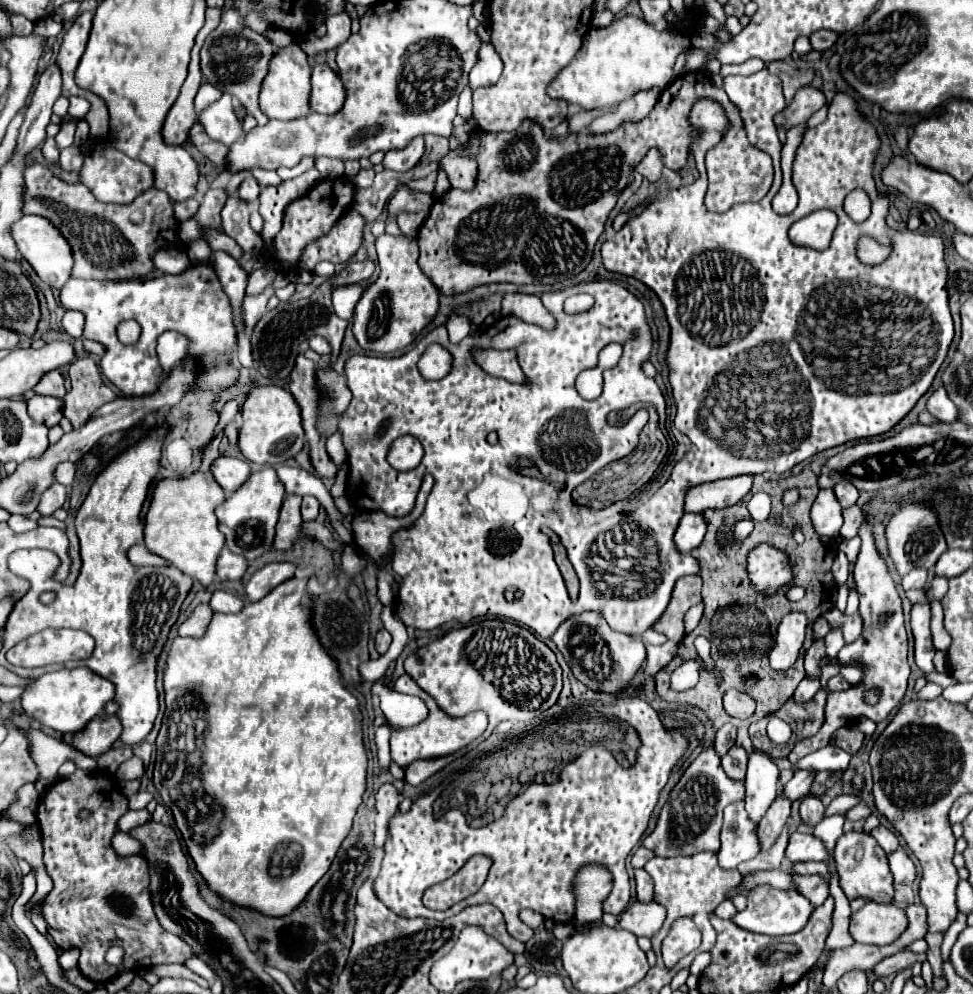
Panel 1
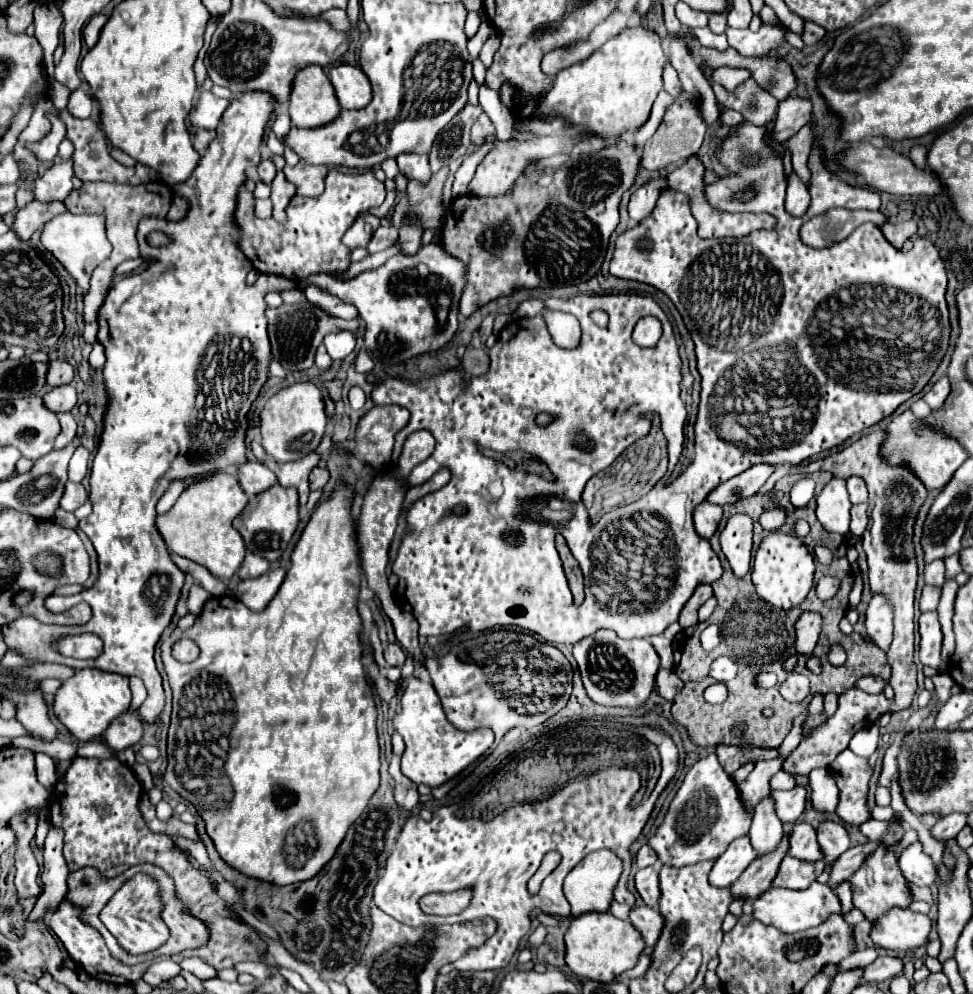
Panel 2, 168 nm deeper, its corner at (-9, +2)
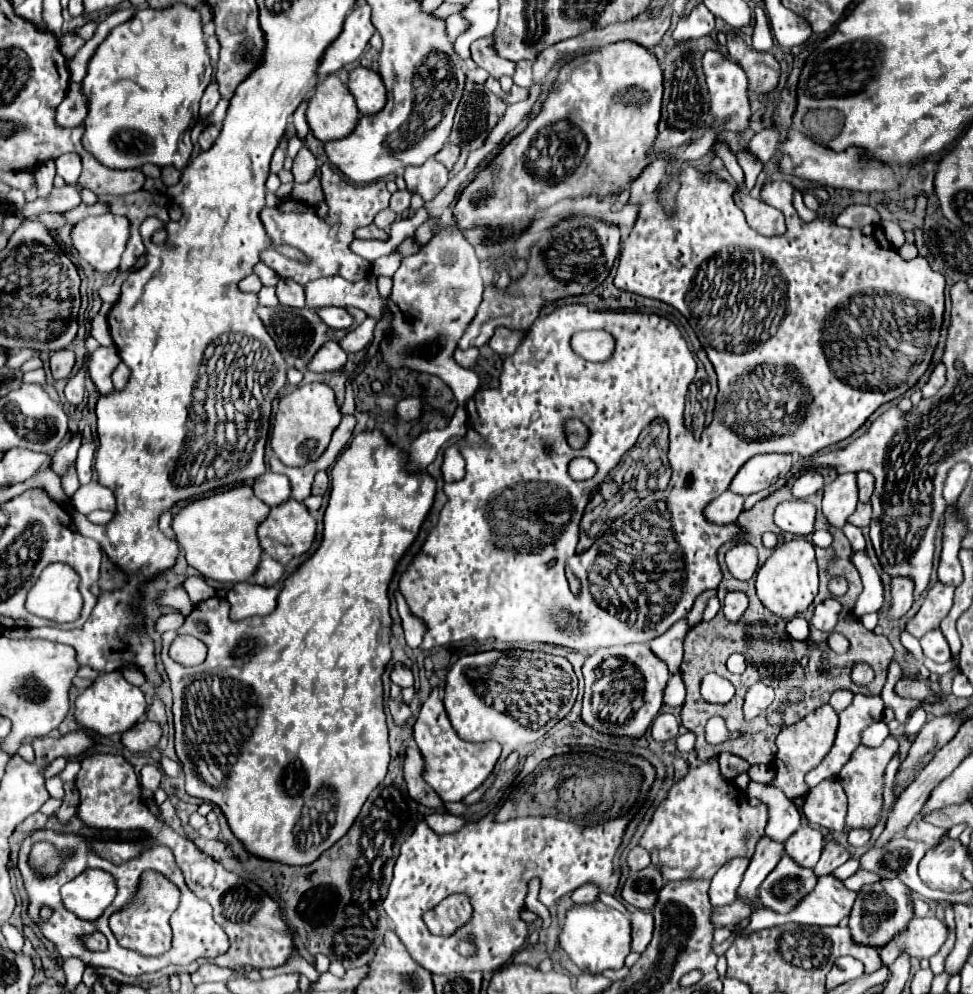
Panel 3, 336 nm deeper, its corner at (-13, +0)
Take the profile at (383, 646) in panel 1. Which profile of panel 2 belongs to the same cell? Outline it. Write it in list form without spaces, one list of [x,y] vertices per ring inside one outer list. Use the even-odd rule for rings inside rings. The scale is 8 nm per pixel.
[[[396,643],[386,645],[386,649],[384,649],[384,657],[386,657],[386,663],[388,663],[388,665],[394,665],[394,667],[404,665],[404,661],[406,661],[406,655],[404,655],[402,647],[396,645]]]

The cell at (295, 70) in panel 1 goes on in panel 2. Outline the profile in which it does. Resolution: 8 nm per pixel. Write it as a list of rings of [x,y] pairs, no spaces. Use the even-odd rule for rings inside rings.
[[[310,65],[294,75],[288,115],[294,127],[320,127],[340,113],[334,87],[324,69]]]

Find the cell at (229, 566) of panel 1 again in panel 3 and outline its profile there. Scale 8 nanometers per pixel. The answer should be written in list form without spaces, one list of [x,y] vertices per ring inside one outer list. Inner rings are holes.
[[[262,557],[258,571],[254,575],[254,581],[258,585],[266,585],[266,587],[274,587],[280,579],[284,577],[284,565],[280,565],[278,561],[274,561],[272,557]]]

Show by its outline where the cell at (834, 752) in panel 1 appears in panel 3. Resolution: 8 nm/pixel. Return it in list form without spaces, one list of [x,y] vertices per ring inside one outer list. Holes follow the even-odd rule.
[[[878,721],[878,723],[870,725],[868,729],[864,729],[864,733],[862,733],[862,743],[868,745],[868,747],[878,747],[878,745],[884,741],[886,735],[890,735],[888,725],[886,725],[884,721]]]

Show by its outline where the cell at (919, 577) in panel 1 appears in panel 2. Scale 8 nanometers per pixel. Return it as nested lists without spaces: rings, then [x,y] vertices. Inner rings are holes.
[[[932,561],[928,565],[924,565],[924,581],[928,585],[944,585],[944,561]]]

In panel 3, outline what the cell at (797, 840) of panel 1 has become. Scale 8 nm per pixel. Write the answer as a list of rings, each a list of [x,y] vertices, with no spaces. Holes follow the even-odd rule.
[[[800,827],[786,843],[784,851],[802,867],[814,867],[824,849],[824,837],[814,827]]]

